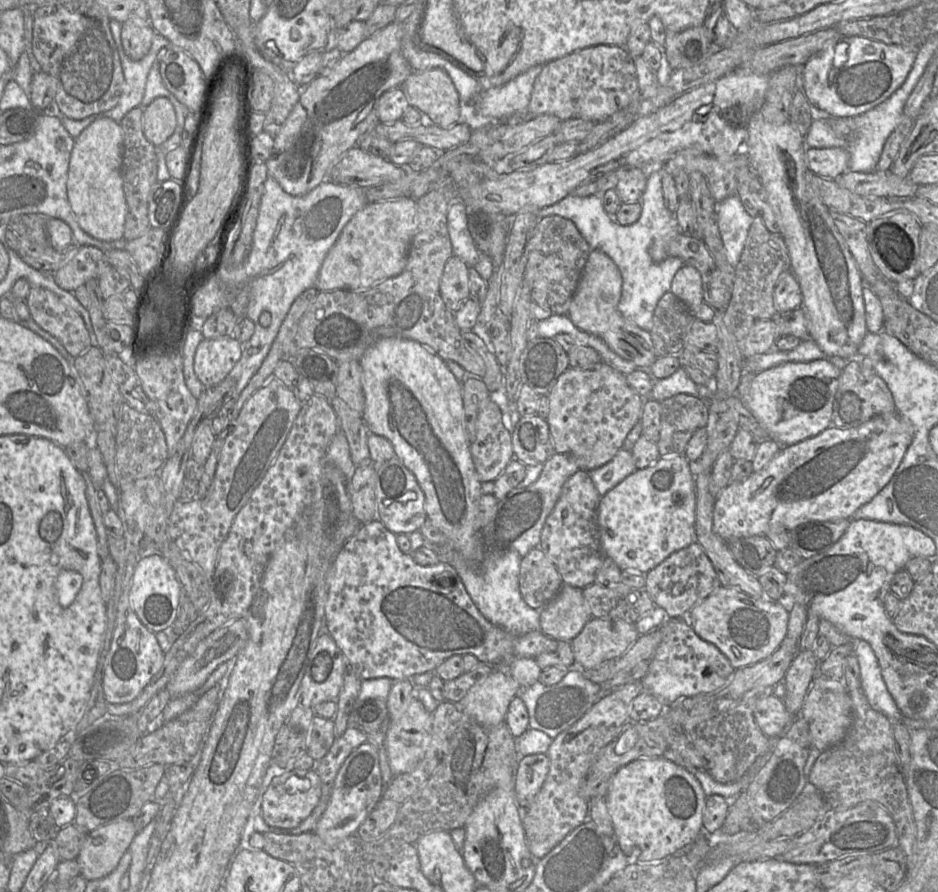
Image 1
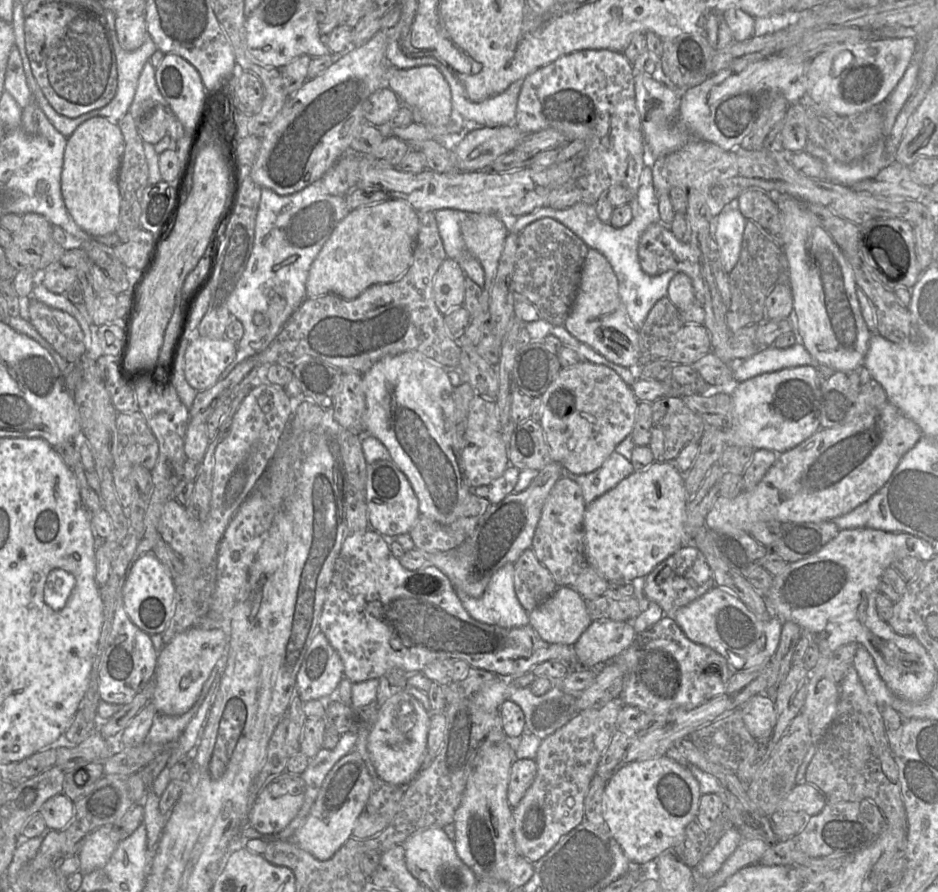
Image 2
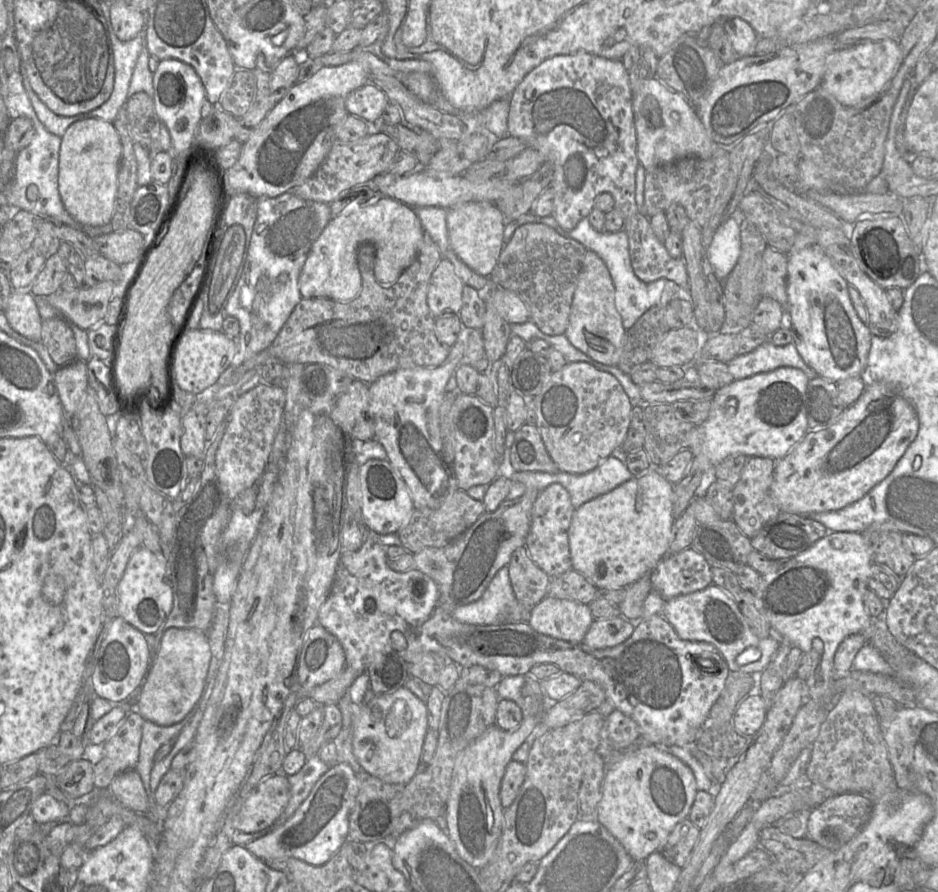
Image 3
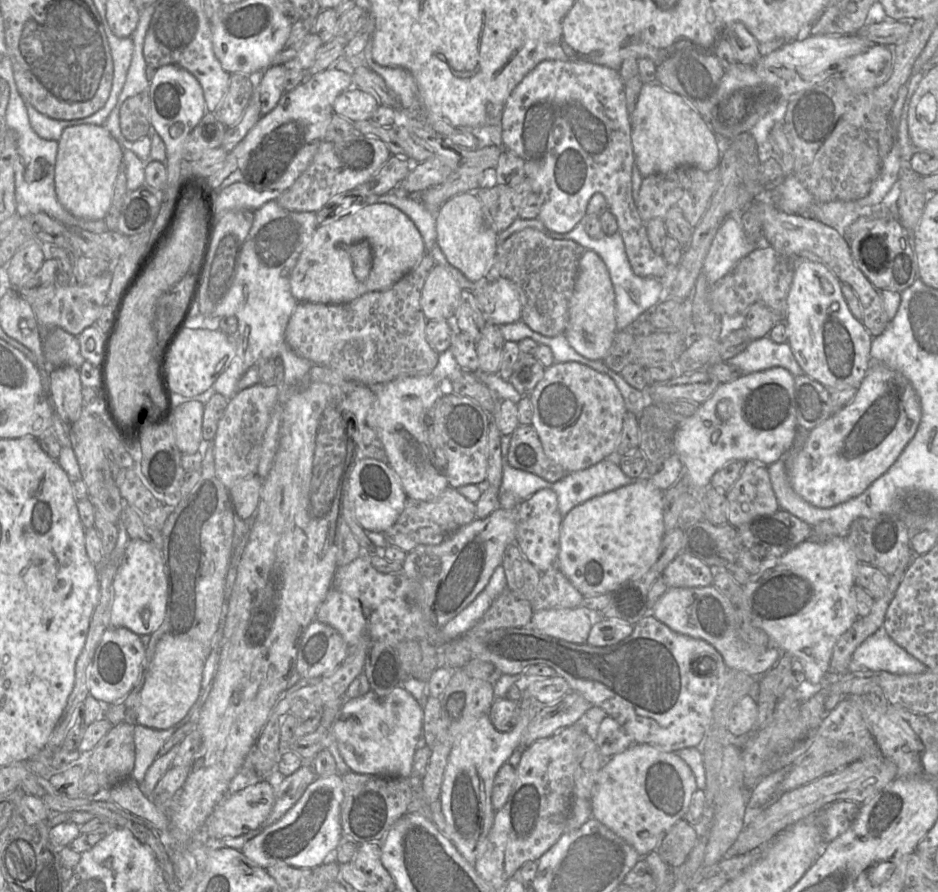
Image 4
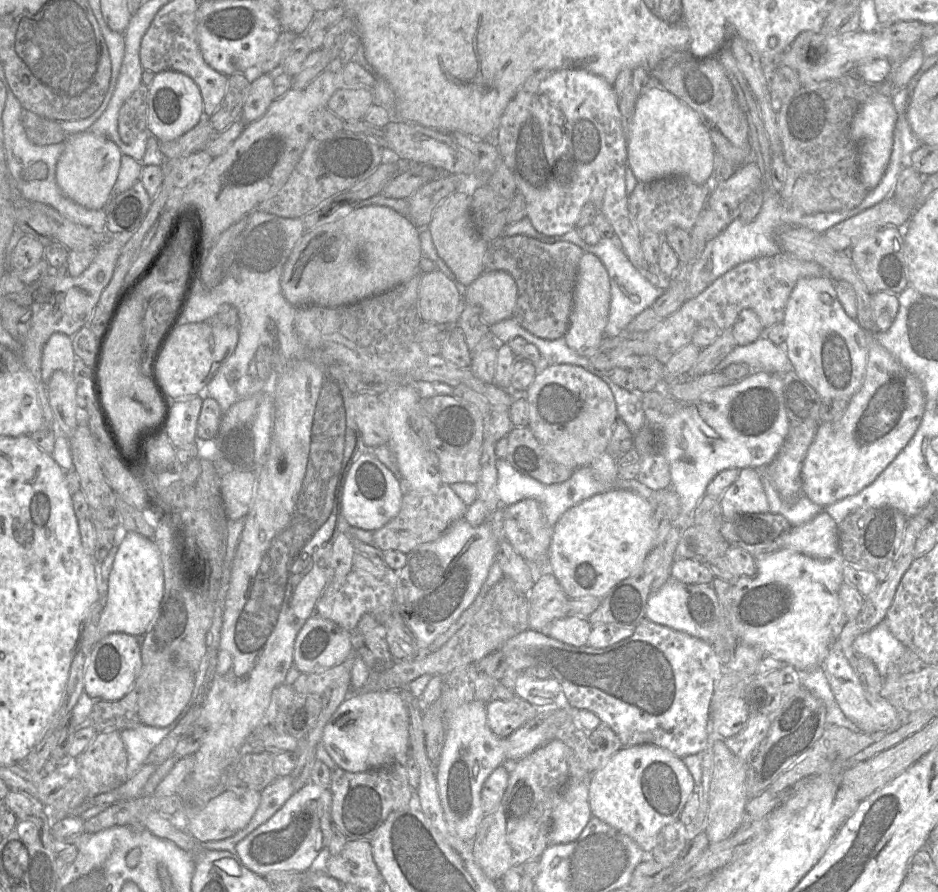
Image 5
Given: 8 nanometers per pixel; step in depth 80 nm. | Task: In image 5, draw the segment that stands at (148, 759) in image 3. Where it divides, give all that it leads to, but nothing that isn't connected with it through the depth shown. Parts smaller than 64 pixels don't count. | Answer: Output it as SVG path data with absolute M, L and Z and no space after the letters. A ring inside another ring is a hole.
M187 704L177 718L166 727L153 727L140 723L133 728L124 729L120 732L128 756L128 777L133 777L147 763L151 751L175 729L190 708L191 706Z

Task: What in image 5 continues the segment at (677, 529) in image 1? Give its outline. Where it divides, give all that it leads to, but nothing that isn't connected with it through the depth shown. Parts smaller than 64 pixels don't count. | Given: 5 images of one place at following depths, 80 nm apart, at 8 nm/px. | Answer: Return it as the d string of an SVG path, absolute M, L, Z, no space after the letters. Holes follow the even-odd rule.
M610 489L569 508L553 526L548 567L571 599L603 598L614 586L639 569L654 547L657 533L655 508L650 501L627 489Z

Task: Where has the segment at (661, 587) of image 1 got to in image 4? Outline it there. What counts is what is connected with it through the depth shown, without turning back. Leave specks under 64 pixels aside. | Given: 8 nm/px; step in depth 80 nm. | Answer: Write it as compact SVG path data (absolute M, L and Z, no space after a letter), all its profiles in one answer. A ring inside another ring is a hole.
M686 552L676 556L661 576L668 588L707 587L713 583L712 569Z

